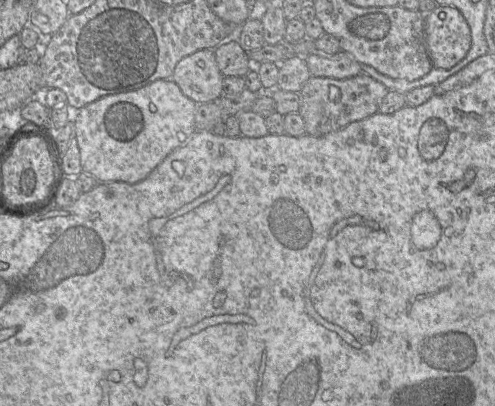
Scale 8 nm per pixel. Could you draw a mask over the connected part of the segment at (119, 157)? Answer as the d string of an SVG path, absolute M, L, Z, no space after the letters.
M160 79L134 91L103 96L75 111L75 138L82 172L99 182L135 184L144 180L165 157L184 145L196 132L195 114L198 105L172 79Z

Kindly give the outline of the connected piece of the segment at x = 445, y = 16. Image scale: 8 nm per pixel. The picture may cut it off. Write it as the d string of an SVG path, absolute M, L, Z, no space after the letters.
M439 5L426 14L425 35L436 68L452 68L471 47L470 28L461 12L453 6Z

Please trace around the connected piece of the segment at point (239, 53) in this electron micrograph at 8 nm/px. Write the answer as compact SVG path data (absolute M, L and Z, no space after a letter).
M236 39L223 41L214 49L217 64L224 77L245 77L253 69L249 54Z

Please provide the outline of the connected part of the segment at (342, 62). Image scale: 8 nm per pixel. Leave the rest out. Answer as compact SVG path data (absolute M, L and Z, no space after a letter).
M343 51L334 55L312 53L305 58L314 77L346 79L362 72L361 63Z

